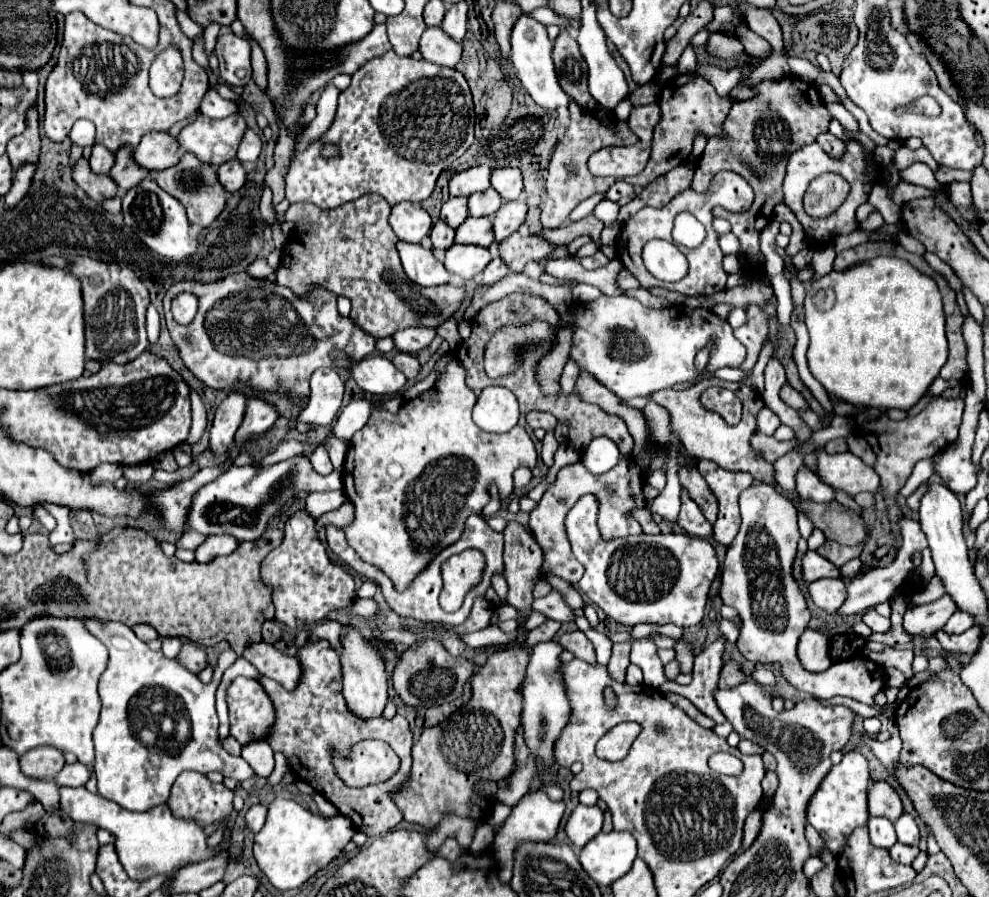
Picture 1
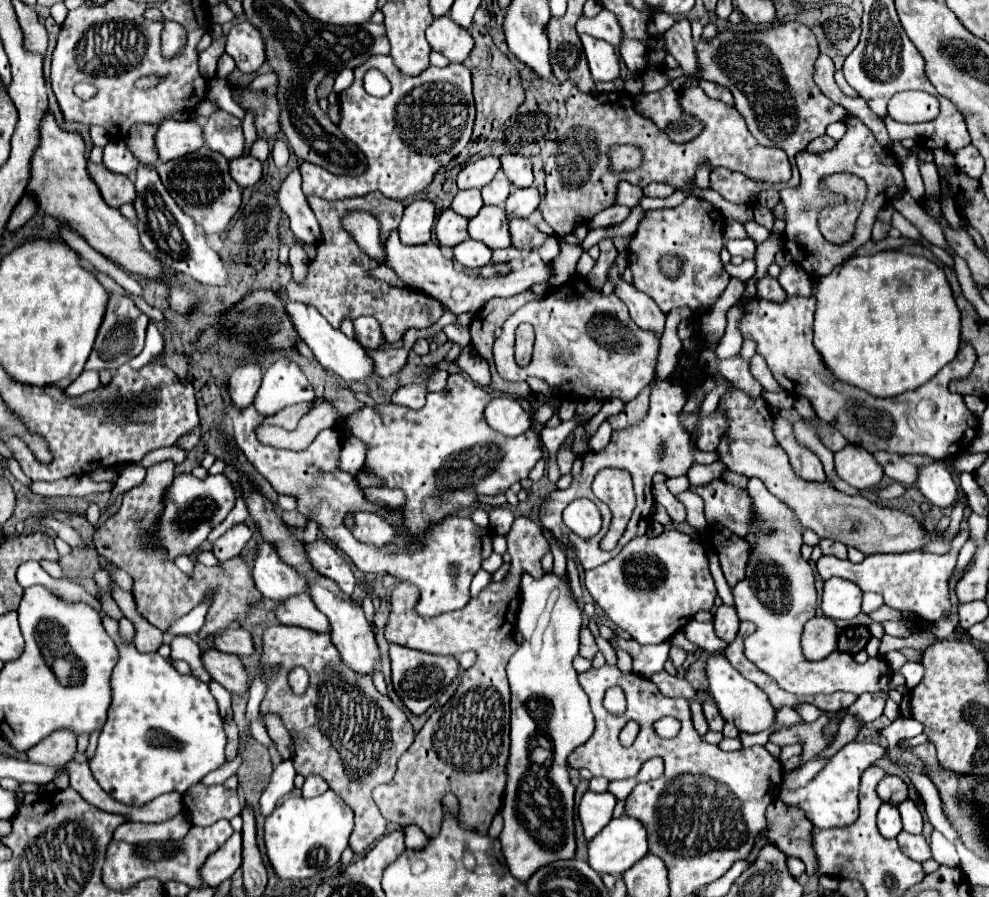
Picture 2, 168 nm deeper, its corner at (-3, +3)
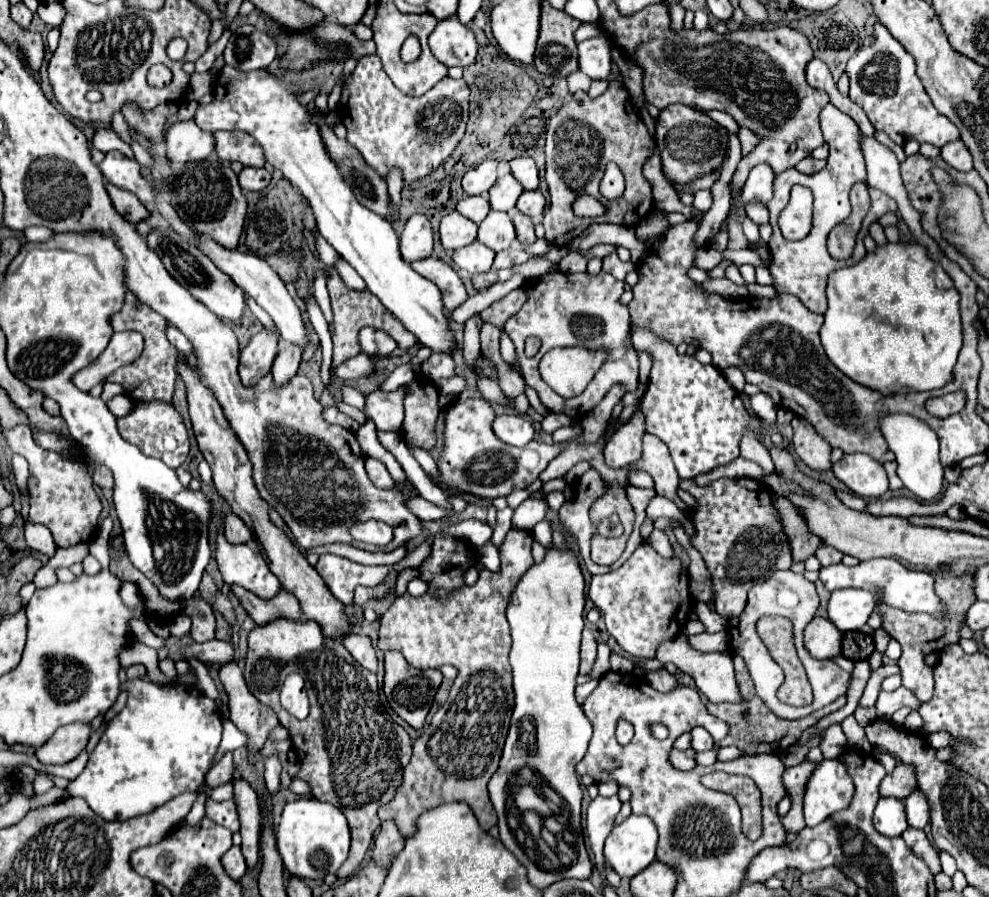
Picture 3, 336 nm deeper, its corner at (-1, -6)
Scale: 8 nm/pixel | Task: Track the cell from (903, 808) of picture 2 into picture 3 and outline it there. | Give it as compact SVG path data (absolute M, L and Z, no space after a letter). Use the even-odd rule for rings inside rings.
M915 789L905 799L905 809L907 809L907 821L911 827L923 829L929 823L929 801L921 789Z

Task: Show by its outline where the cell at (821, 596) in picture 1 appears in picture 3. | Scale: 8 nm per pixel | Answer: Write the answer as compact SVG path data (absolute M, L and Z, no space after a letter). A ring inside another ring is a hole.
M839 589L829 599L829 619L839 631L861 629L875 609L875 597L865 589Z

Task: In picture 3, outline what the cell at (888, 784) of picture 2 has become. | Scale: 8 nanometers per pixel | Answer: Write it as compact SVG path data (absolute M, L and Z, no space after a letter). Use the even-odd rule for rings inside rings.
M897 763L897 767L881 781L881 797L907 797L917 787L913 765Z

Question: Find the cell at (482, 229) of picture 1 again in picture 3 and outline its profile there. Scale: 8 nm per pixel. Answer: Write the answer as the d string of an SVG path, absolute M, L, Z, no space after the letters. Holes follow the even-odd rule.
M491 211L481 223L479 223L479 235L477 241L493 249L495 253L509 249L515 241L515 227L511 223L511 217L501 211Z

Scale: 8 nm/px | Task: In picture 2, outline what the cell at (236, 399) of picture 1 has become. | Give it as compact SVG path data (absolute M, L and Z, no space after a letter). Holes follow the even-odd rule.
M255 364L241 366L231 374L227 392L229 392L231 402L237 410L243 410L253 404L257 388L261 386L261 378L263 378L263 372Z

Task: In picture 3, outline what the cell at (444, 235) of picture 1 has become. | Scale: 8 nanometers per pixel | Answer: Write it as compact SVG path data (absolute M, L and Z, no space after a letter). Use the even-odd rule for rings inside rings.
M453 211L443 217L439 233L441 245L445 249L461 249L477 239L477 225L473 225L473 221L465 219L461 213Z

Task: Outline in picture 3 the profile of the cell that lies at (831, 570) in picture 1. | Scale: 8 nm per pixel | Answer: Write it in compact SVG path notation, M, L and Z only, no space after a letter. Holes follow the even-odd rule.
M869 559L869 561L859 563L855 567L847 567L843 563L821 567L819 579L827 591L857 587L857 589L867 589L867 591L877 593L877 589L881 587L881 593L889 605L895 605L895 607L905 609L909 613L923 611L923 613L929 613L931 617L937 617L937 619L945 615L945 603L937 597L937 593L933 589L933 577L927 573L915 571L915 569L907 569L895 559Z

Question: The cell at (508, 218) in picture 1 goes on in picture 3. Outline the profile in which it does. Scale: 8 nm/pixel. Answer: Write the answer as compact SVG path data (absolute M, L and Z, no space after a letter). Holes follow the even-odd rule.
M523 191L523 195L517 201L517 211L529 215L529 217L537 217L541 215L545 209L545 197L541 191Z

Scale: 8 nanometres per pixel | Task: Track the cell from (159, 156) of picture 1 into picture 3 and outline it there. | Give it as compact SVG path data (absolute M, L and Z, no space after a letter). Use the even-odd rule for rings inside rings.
M195 121L175 123L167 133L167 157L171 163L203 161L215 149L213 133L201 131Z

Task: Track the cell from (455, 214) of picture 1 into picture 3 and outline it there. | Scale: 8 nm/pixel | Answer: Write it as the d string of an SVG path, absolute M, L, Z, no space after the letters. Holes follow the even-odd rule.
M485 195L465 197L457 203L457 211L463 213L465 217L469 217L475 223L481 223L487 217L487 213L491 211L491 205L489 205L489 199Z

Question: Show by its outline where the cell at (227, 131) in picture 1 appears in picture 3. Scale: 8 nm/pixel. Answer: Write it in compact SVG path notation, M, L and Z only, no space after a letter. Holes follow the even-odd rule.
M217 131L215 151L221 161L239 161L243 167L263 167L265 155L261 145L241 131Z

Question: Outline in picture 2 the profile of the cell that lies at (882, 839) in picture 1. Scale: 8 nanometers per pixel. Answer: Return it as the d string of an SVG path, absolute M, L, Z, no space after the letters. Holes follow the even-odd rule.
M881 804L877 814L877 828L883 838L897 838L897 834L901 832L901 816L897 806Z

